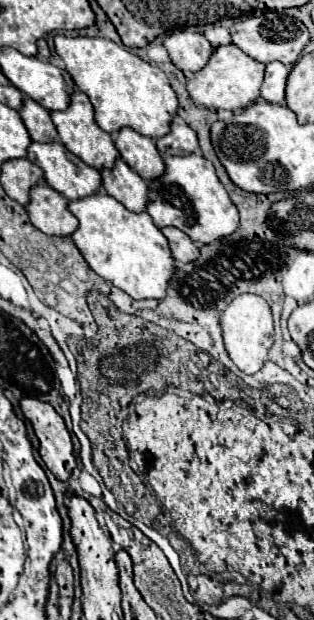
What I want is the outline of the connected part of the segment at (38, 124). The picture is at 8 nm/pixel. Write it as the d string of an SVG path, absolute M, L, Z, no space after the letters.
M25 96L23 104L17 112L19 112L33 142L51 142L57 138L57 130L51 122L49 112L43 106L39 106L35 100Z

